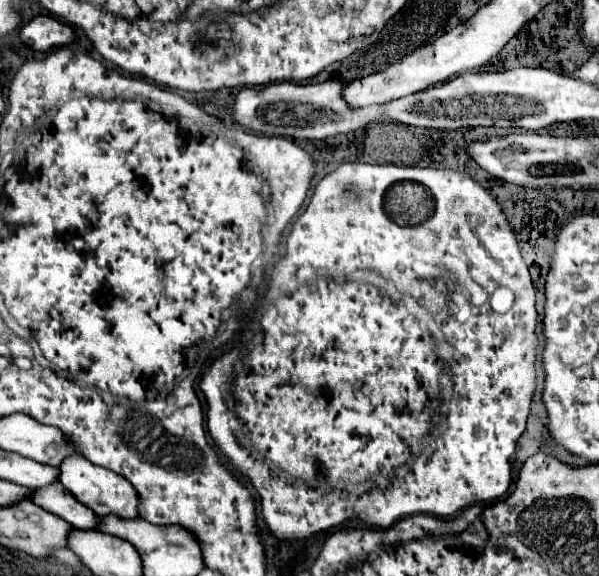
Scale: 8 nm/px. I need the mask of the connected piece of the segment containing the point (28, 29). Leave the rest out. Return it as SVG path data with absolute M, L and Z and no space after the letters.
M37 16L21 28L21 40L33 50L47 52L75 42L75 30L51 16Z

